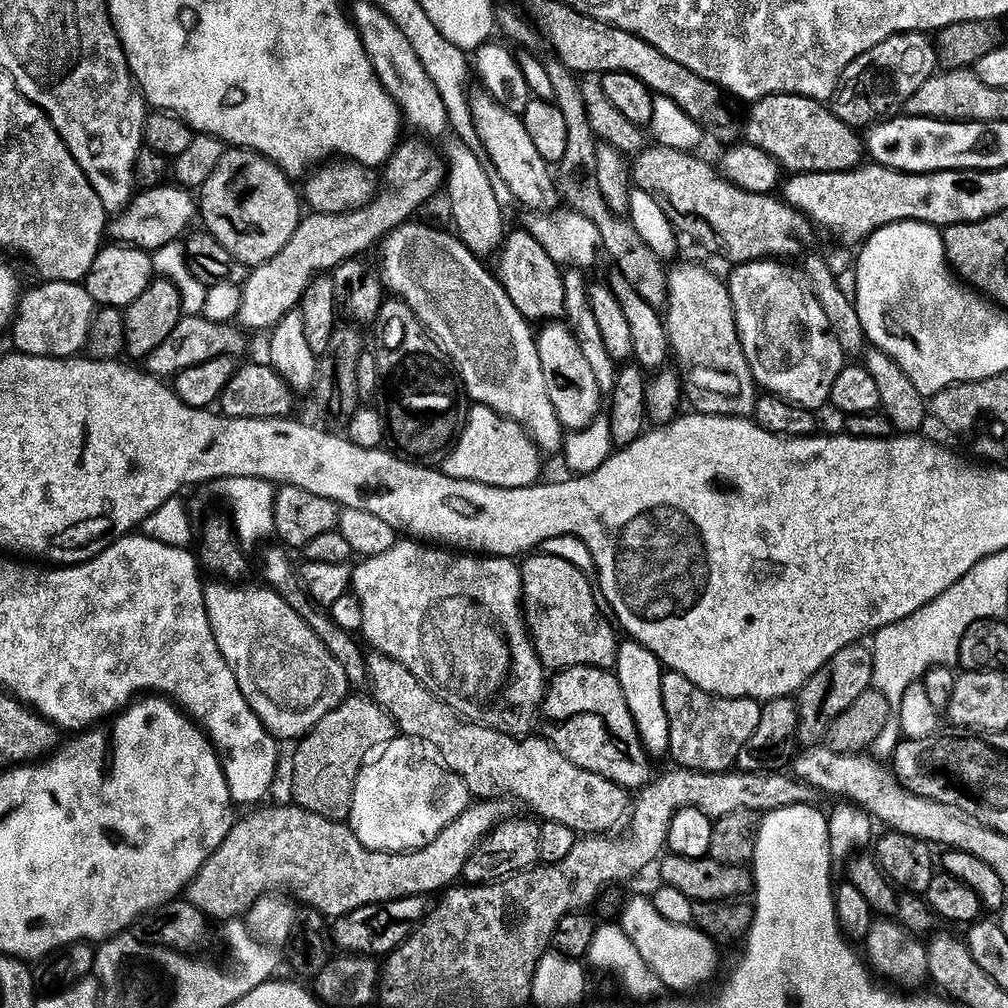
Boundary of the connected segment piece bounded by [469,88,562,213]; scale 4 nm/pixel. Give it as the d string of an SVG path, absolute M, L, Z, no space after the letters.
M482 88L473 89L469 93L469 100L478 136L486 148L486 152L490 154L495 169L505 179L506 184L510 186L510 192L514 194L517 203L520 206L527 206L525 209L531 213L553 213L557 211L562 204L559 187L554 186L550 166L542 158L542 154L535 149L534 142L531 141L530 134L526 131L523 119L512 111L508 111Z

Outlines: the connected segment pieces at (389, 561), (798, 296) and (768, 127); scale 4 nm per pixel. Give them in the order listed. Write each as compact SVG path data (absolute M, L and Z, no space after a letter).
M404 538L394 545L386 554L369 556L359 561L360 565L355 565L350 581L351 591L356 592L356 600L360 603L360 624L364 627L364 636L373 645L375 651L384 656L394 658L422 682L434 693L442 702L446 702L459 715L466 720L471 720L474 724L485 724L488 728L493 728L499 732L505 732L511 736L527 737L532 727L537 727L538 713L541 711L544 698L543 696L496 696L500 692L500 684L504 680L512 680L512 684L520 684L520 680L536 680L536 676L545 669L540 662L540 655L536 653L536 646L532 642L528 626L524 618L524 591L522 590L522 578L520 569L511 559L508 558L481 558L476 554L457 554L452 550L445 550L440 546L429 546L424 542L417 542L412 538Z
M765 258L733 267L732 277L727 277L726 283L728 293L732 295L738 334L748 365L752 367L752 377L761 389L773 396L781 396L791 404L820 410L823 404L831 401L834 382L838 382L838 374L846 366L846 357L842 346L838 346L838 338L834 338L826 310L822 310L816 295L805 287L799 275L796 277L784 264L787 263Z
M767 96L755 101L748 112L744 132L747 143L758 150L766 150L789 173L850 172L861 167L866 156L866 144L861 133L842 122L831 107L805 96Z

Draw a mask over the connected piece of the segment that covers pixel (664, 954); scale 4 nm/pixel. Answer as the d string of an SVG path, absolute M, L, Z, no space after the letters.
M636 896L624 908L618 917L618 923L624 929L626 938L634 942L638 954L642 954L642 962L650 966L650 970L660 980L665 989L673 988L676 994L692 994L695 988L708 984L716 976L716 951L718 945L705 932L693 926L676 925L662 918L653 901L647 896Z

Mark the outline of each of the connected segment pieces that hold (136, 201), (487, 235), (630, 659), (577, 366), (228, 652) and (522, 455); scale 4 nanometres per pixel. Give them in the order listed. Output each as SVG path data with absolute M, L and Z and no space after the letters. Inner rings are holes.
M161 186L141 191L132 197L123 214L117 215L110 224L110 236L113 241L124 246L140 248L153 254L167 244L181 239L180 236L195 221L198 216L198 200L189 189L179 186Z
M452 142L446 156L446 193L452 203L452 220L456 223L459 243L464 244L477 257L488 256L503 245L506 235L504 228L505 209L498 202L490 178L486 178L486 170L482 170L482 162L466 150L459 142ZM460 231L460 232L459 232Z
M628 638L621 643L620 650L616 653L614 671L622 686L622 694L626 694L626 706L630 706L630 714L638 726L640 740L649 757L667 757L670 746L670 718L666 714L666 706L662 702L662 678L665 669L661 665L660 659L637 640Z
M548 322L544 326L536 336L536 349L542 362L542 374L546 374L546 390L550 394L550 402L554 402L554 414L558 414L565 429L589 428L601 415L602 393L598 381L568 324Z
M232 582L214 583L218 584L205 587L204 605L218 650L222 650L246 702L269 734L280 742L299 741L348 699L350 689L342 666L327 652L314 630L269 587L238 588L242 586Z
M476 406L469 411L468 419L464 421L464 431L461 432L455 448L445 458L442 470L450 478L473 480L495 488L529 488L530 485L541 479L540 459L542 459L540 449L537 448L532 437L521 424L507 420L502 414L495 412L493 408Z

